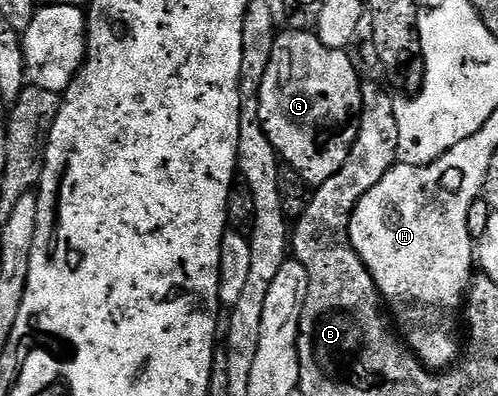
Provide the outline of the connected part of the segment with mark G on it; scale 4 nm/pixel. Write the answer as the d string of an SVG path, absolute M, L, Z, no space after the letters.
M284 30L276 34L273 53L269 57L269 67L265 77L261 77L259 90L259 120L265 137L273 145L276 155L286 166L297 172L309 185L329 181L333 173L345 165L353 142L352 128L343 127L347 119L354 120L363 105L364 80L359 79L359 71L346 50L326 48L315 33L310 31Z

